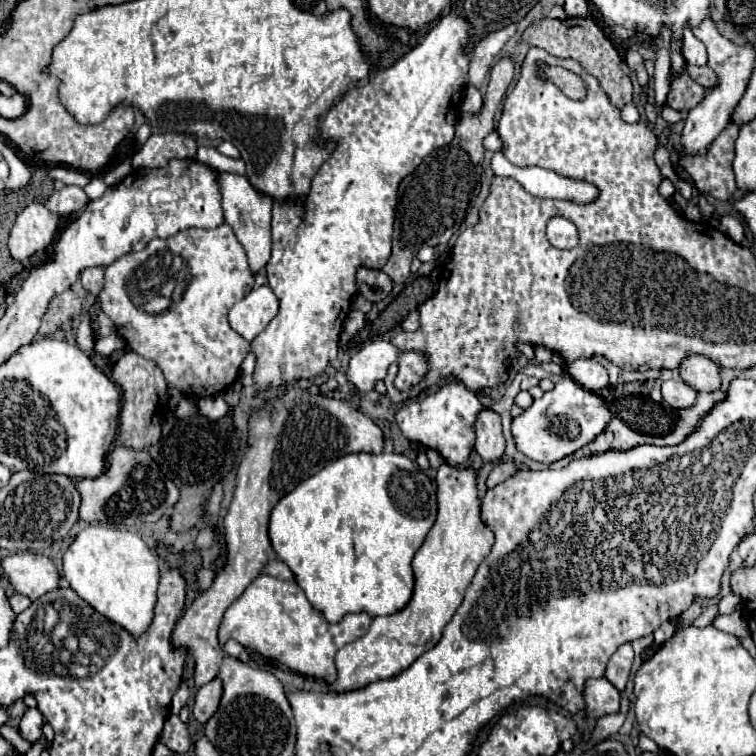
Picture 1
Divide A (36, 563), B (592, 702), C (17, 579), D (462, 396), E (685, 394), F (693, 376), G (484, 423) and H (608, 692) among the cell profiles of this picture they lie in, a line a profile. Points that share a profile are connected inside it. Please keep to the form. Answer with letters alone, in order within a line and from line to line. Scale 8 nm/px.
A C
B H
D
E
F
G

